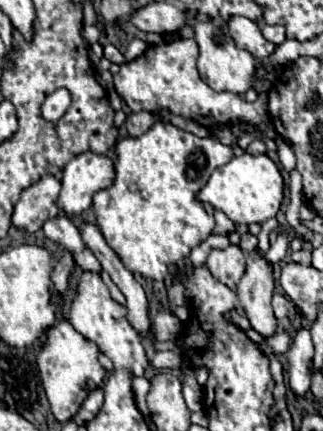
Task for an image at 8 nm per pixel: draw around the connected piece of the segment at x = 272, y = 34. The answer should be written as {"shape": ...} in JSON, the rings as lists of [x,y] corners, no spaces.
{"shape":[[[276,24],[276,26],[264,26],[264,28],[262,28],[262,34],[264,34],[266,40],[270,40],[270,42],[276,44],[276,46],[280,46],[280,44],[286,40],[284,28],[282,28],[280,24]]]}

